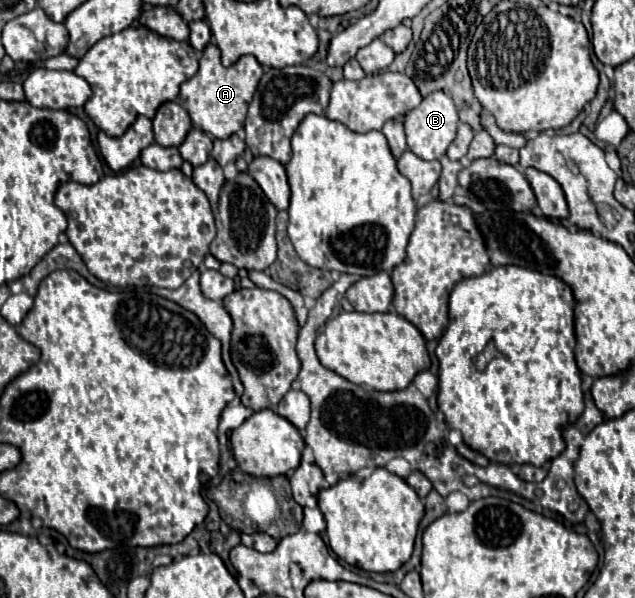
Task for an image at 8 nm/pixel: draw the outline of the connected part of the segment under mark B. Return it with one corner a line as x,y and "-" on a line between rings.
442,90
424,96
422,102
404,116
404,132
406,132
408,150
412,150
422,160
438,160
440,156
446,154
446,148
452,144
458,122
460,122
458,112
450,96
446,96

